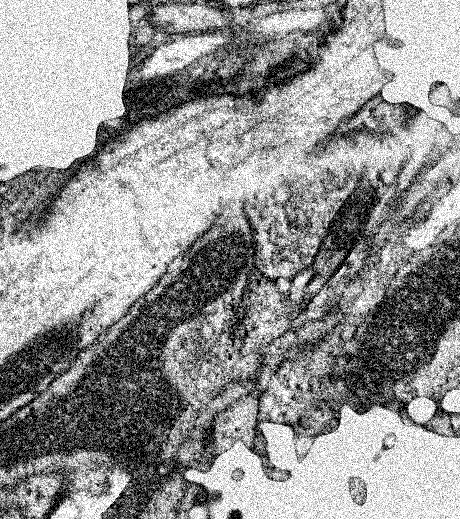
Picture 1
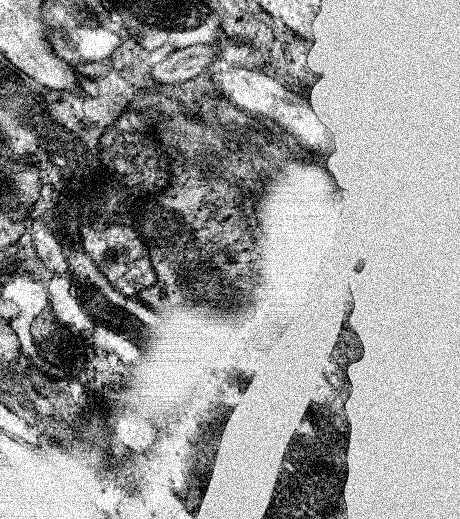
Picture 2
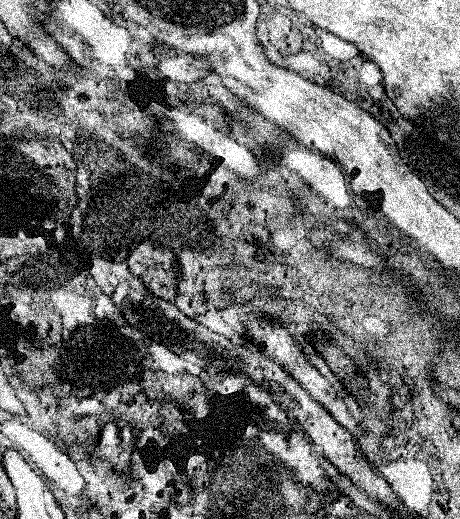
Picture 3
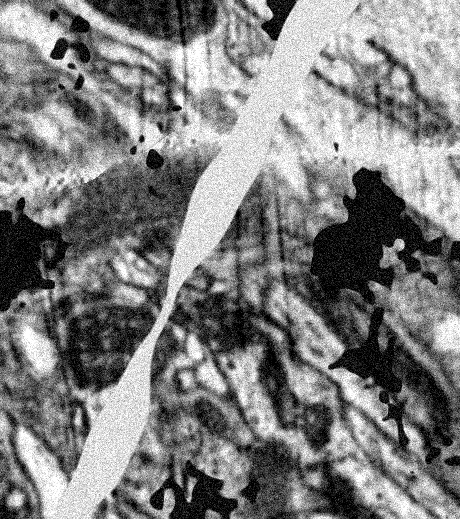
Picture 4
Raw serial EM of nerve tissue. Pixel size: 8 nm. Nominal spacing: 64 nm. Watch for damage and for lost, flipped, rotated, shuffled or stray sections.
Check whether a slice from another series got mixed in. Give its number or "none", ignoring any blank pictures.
none

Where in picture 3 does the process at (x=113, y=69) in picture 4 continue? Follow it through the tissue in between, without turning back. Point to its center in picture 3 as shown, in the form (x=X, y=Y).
(x=185, y=69)

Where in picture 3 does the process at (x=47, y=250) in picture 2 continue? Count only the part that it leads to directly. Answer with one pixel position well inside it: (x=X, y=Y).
(x=99, y=268)

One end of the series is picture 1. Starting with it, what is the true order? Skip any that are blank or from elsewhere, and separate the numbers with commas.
1, 2, 3, 4

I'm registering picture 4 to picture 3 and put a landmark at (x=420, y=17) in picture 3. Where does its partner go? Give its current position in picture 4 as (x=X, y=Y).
(x=457, y=23)

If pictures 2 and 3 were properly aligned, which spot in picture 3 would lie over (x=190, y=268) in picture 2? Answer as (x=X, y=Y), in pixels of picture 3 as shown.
(x=223, y=268)

